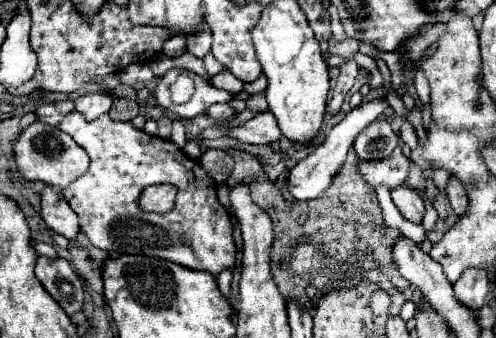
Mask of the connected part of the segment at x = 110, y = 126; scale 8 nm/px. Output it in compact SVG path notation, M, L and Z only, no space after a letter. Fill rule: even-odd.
M73 110L61 120L59 128L67 132L91 160L85 176L61 192L77 212L81 230L93 246L111 254L155 256L187 268L203 268L215 276L225 268L233 268L237 248L231 218L217 200L217 184L205 176L201 164L187 158L173 142L137 130L131 122L115 122L109 114L89 122ZM151 184L177 186L171 212L157 214L139 210L139 190Z

